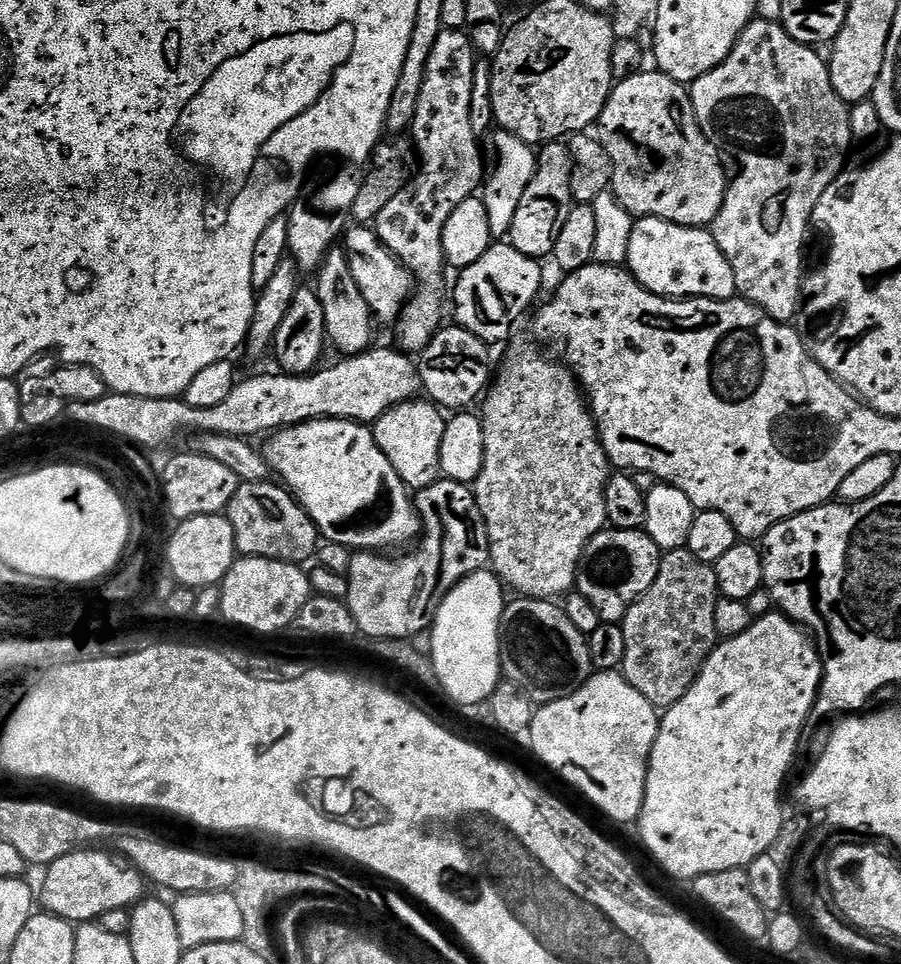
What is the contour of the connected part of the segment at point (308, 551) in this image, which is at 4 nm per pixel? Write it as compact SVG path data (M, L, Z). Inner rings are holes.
M241 483L228 504L226 515L230 526L234 526L237 553L241 557L257 556L287 564L307 565L307 560L317 555L317 549L322 544L320 531L296 497L279 483L272 483Z

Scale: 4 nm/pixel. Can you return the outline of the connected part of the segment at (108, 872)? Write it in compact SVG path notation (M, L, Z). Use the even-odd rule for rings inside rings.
M104 850L71 852L47 865L44 885L38 888L43 911L79 926L99 921L110 910L131 909L146 896L146 881L135 868Z

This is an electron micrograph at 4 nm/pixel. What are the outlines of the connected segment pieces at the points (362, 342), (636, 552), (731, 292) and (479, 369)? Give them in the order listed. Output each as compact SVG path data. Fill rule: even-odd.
M337 246L328 252L323 266L317 271L316 278L318 280L314 282L314 287L319 294L319 301L322 302L329 341L333 346L335 344L343 357L359 356L373 343L371 340L374 317L366 298L363 298L354 280L353 271L350 270L348 256L343 247Z
M605 527L604 531L599 532L594 538L590 538L590 542L584 548L580 565L576 571L575 591L580 592L582 598L586 598L586 602L590 602L590 606L594 606L594 610L598 610L603 623L620 624L630 610L630 606L634 606L634 602L638 602L638 598L642 594L646 594L646 590L650 590L650 582L654 582L654 578L658 578L661 555L661 548L648 537L647 532Z
M653 216L639 217L630 234L626 267L633 278L655 296L730 300L737 295L734 270L718 250L708 228L687 228Z
M459 326L448 327L441 327L430 346L419 353L420 383L427 399L441 409L468 410L473 407L471 404L476 399L477 403L487 393L494 379L493 349L474 334L470 334L470 330Z

